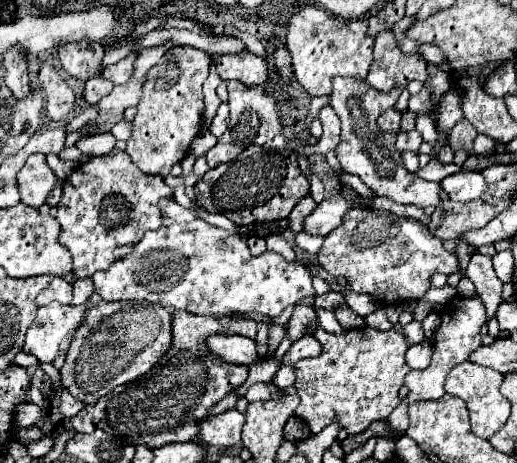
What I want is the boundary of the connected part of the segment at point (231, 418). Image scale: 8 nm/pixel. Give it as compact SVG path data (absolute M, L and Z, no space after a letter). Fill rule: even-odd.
M228 409L216 417L204 419L204 423L200 423L198 439L204 441L206 445L216 445L216 447L240 445L242 425L244 425L244 415L238 409Z

